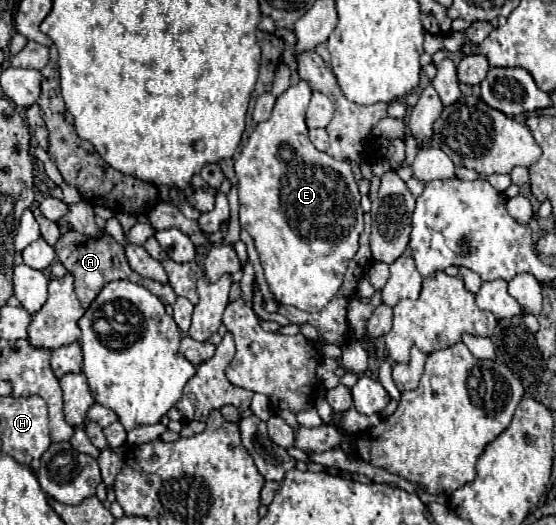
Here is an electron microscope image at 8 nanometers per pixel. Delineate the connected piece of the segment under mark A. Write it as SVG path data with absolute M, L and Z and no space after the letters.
M69 229L67 233L61 235L61 239L55 245L57 257L63 263L63 267L75 277L75 291L77 297L81 301L81 305L87 309L91 305L91 301L97 297L99 289L109 283L109 281L117 281L117 279L129 279L133 283L143 285L143 277L139 277L127 263L125 257L125 247L119 245L111 235L103 233L99 239L91 239L87 235L81 235L75 229Z

